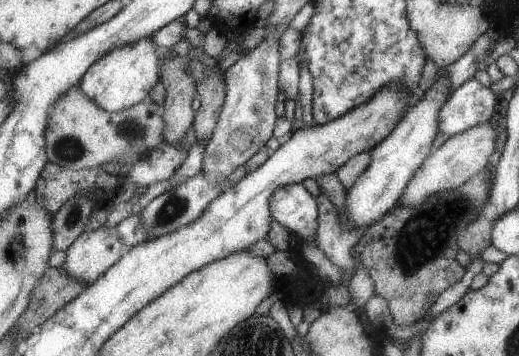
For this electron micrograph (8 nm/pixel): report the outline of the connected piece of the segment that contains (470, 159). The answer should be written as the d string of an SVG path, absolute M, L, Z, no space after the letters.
M494 116L486 122L481 122L462 132L450 135L438 149L432 149L412 175L405 190L402 191L401 198L398 200L401 202L401 206L420 204L428 195L456 188L480 169L488 169L488 156L492 154L493 144L496 142L496 136L498 136L497 128L492 125L493 121L499 123L498 126L500 126L500 119Z

